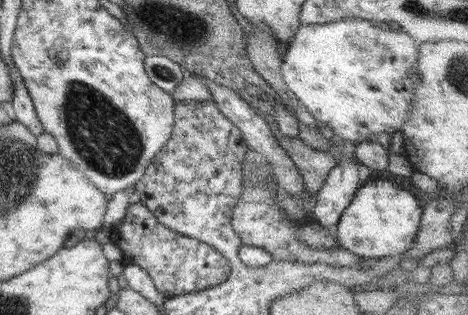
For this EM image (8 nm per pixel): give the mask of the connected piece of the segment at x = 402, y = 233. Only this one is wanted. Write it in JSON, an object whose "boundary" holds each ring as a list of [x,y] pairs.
{"boundary":[[[385,179],[362,183],[351,203],[341,214],[338,225],[333,229],[339,247],[348,249],[366,260],[385,259],[405,253],[414,245],[419,232],[423,213],[422,202],[415,193],[405,191]]]}

